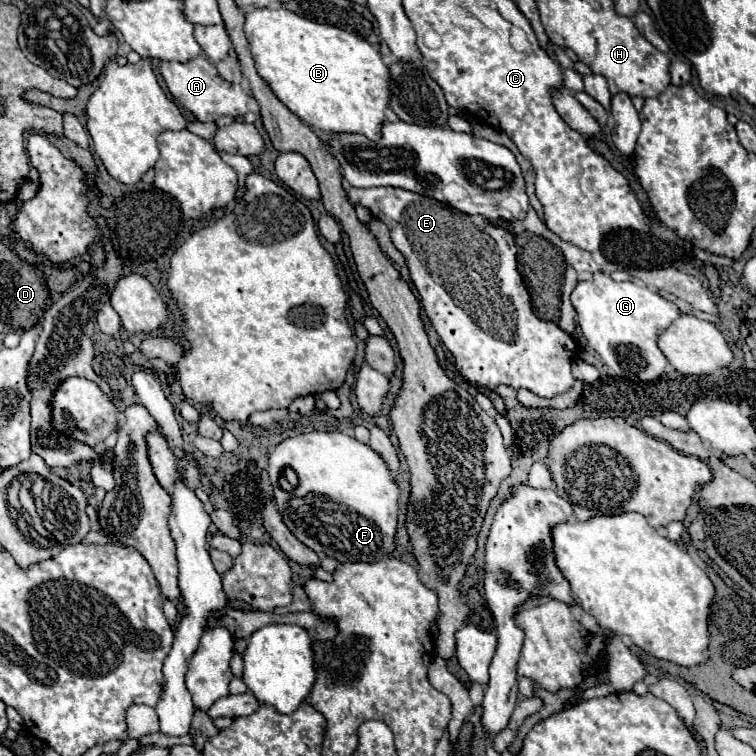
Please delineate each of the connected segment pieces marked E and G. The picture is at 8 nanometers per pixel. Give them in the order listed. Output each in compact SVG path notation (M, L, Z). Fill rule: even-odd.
M347 188L347 200L353 206L367 208L391 230L393 244L405 256L423 308L443 344L453 354L455 366L465 380L489 390L499 384L527 388L543 398L553 398L573 386L571 360L577 354L577 344L555 322L543 322L533 314L523 278L517 272L517 248L511 232L481 216L469 218L447 204L403 188Z
M595 272L591 280L577 282L571 292L571 304L577 312L577 324L581 326L589 348L601 356L615 376L649 382L665 374L667 358L657 348L657 334L681 314L675 304L661 298L647 286L615 282L605 272Z

